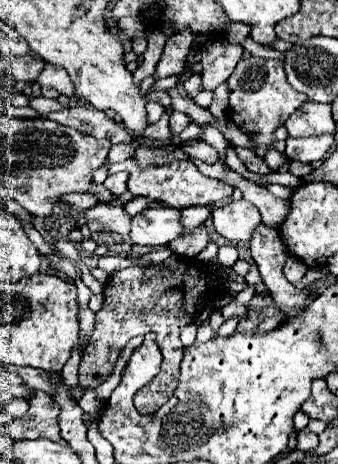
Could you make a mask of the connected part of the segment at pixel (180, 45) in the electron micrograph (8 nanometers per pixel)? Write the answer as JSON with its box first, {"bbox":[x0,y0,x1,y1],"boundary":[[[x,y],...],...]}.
{"bbox":[154,28,192,80],"boundary":[[[188,28],[170,36],[164,46],[164,52],[156,66],[154,76],[160,80],[160,78],[172,76],[172,74],[180,74],[182,66],[184,66],[184,58],[190,52],[190,46],[192,46],[192,30],[188,30]]]}

